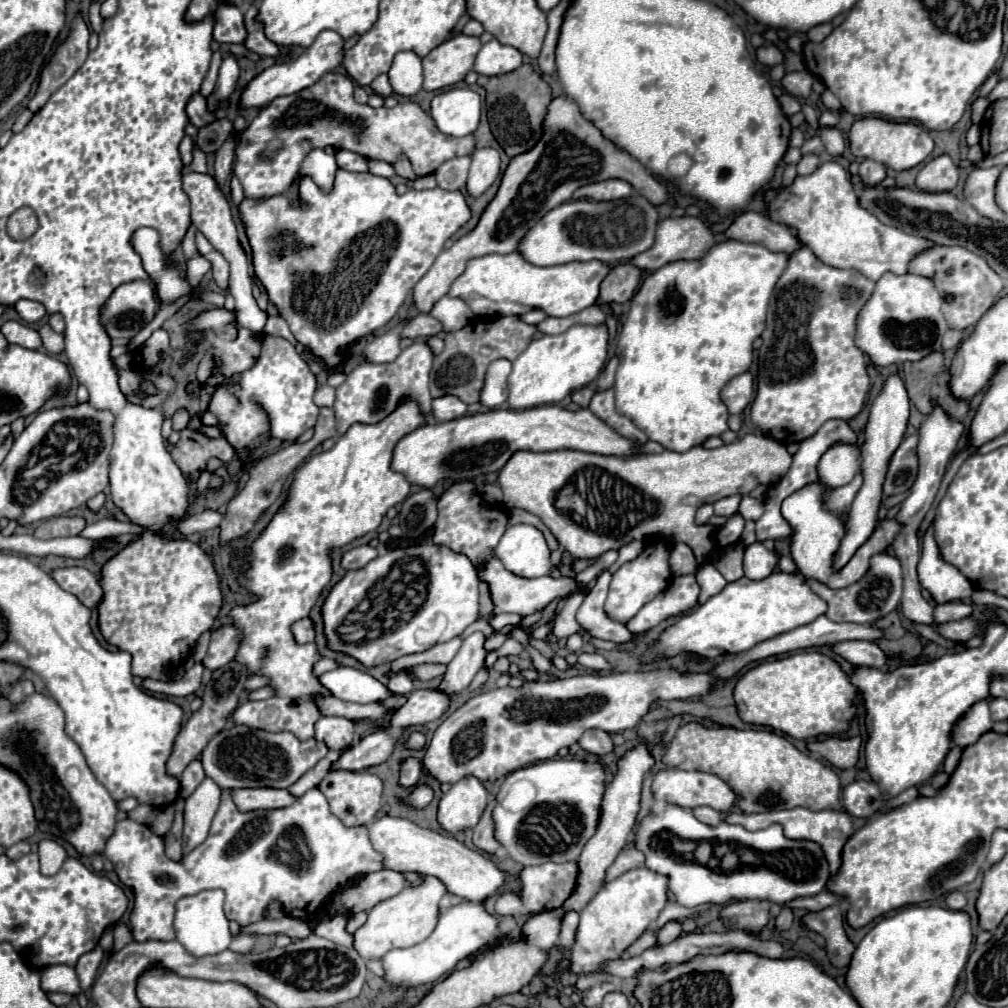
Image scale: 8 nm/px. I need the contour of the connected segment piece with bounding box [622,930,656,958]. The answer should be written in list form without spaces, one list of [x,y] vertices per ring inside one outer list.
[[[646,930],[624,954],[622,954],[622,958],[632,958],[632,956],[638,956],[638,954],[642,954],[644,950],[648,950],[648,948],[652,948],[656,944],[656,932],[654,930]]]

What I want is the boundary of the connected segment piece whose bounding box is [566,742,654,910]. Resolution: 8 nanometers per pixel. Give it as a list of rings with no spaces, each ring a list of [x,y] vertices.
[[[636,744],[632,750],[628,750],[620,760],[618,760],[618,770],[614,774],[614,780],[606,786],[604,796],[602,796],[602,808],[600,808],[600,822],[596,828],[596,834],[586,842],[582,854],[580,854],[580,868],[582,876],[578,876],[578,892],[566,900],[566,908],[570,910],[582,910],[584,904],[594,896],[594,892],[602,886],[602,876],[606,868],[614,862],[618,852],[624,848],[626,840],[632,834],[636,814],[640,808],[640,790],[642,790],[642,780],[644,774],[654,766],[654,758],[648,752],[646,744]]]

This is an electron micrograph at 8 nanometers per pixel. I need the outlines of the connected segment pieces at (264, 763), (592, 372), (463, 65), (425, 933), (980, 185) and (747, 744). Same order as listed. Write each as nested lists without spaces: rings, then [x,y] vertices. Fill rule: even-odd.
[[[232,726],[230,730],[222,730],[218,732],[208,746],[202,752],[202,764],[204,764],[204,772],[206,776],[210,776],[220,788],[288,788],[292,786],[300,776],[304,776],[312,766],[316,766],[318,760],[322,760],[326,756],[328,748],[326,744],[310,738],[306,742],[298,740],[294,734],[290,732],[262,732],[262,730],[252,730],[246,726]]]
[[[576,324],[558,336],[542,336],[532,340],[528,348],[512,362],[508,376],[510,410],[526,410],[544,404],[556,404],[574,390],[584,388],[606,366],[608,360],[608,328],[606,324]]]
[[[458,34],[438,48],[434,48],[424,60],[424,90],[440,90],[446,86],[454,86],[466,78],[466,74],[474,66],[474,58],[480,52],[482,42],[474,36]]]
[[[422,876],[422,884],[418,886],[406,884],[400,894],[376,904],[368,912],[366,924],[354,932],[354,948],[362,958],[382,958],[394,948],[408,948],[426,940],[438,922],[438,906],[446,892],[444,882],[434,876]]]
[[[974,168],[964,184],[964,198],[982,216],[990,220],[1004,220],[998,204],[994,202],[994,188],[1002,168]]]
[[[688,722],[678,728],[674,750],[670,744],[664,754],[664,764],[682,766],[688,758],[694,770],[710,772],[722,778],[738,796],[738,808],[748,814],[796,806],[808,810],[834,810],[840,804],[840,780],[836,772],[816,758],[800,752],[790,740],[778,736],[771,729],[706,728],[700,722]]]

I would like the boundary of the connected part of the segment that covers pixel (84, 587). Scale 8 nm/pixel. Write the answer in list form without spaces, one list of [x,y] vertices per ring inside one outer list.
[[[60,568],[52,572],[52,578],[70,594],[78,596],[82,604],[94,608],[102,600],[100,578],[86,568]]]

